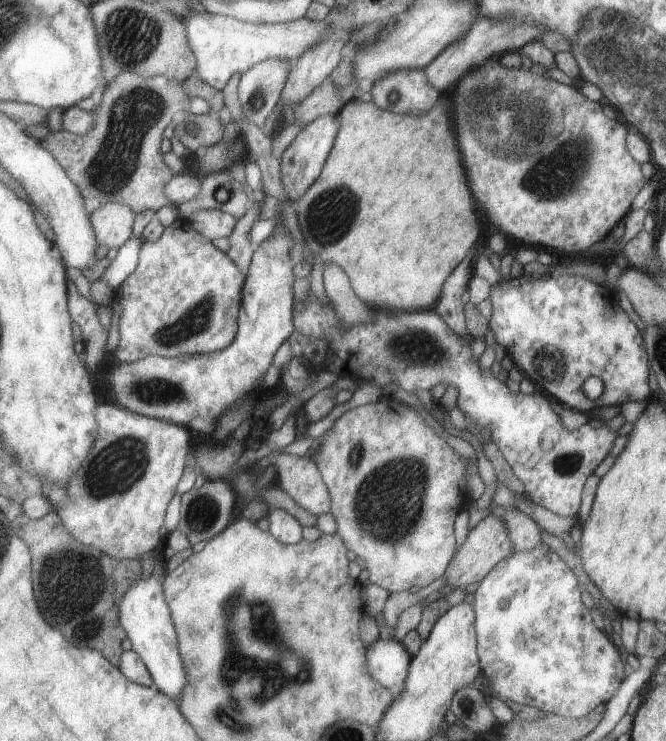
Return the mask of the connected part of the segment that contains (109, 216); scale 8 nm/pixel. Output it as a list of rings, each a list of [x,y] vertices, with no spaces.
[[[110,202],[90,213],[97,244],[108,249],[120,248],[132,236],[136,212],[130,206]]]

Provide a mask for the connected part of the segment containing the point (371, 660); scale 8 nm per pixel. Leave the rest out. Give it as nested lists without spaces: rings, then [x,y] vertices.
[[[379,637],[366,648],[366,670],[384,688],[395,691],[408,678],[412,658],[398,640],[383,640]]]

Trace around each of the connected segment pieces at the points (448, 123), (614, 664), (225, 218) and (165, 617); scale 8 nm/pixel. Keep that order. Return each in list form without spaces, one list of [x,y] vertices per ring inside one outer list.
[[[456,82],[454,86],[450,86],[448,90],[440,92],[438,102],[436,102],[436,104],[434,104],[434,106],[432,106],[432,108],[430,108],[426,114],[394,114],[394,112],[388,112],[388,110],[382,110],[382,108],[378,108],[373,100],[369,102],[359,102],[356,101],[356,98],[354,98],[353,100],[348,101],[340,109],[338,114],[340,116],[340,122],[338,123],[340,128],[336,136],[336,142],[334,142],[334,146],[332,147],[330,154],[327,156],[320,176],[318,176],[316,182],[314,182],[314,184],[312,184],[312,186],[306,190],[306,194],[304,194],[304,196],[300,196],[300,200],[295,202],[298,224],[300,230],[302,231],[302,236],[304,236],[305,244],[308,244],[308,247],[311,249],[313,255],[322,258],[325,264],[330,264],[330,262],[338,264],[338,266],[344,270],[346,276],[348,276],[348,278],[351,280],[354,292],[358,294],[358,298],[360,298],[362,302],[365,302],[370,308],[382,308],[382,310],[402,310],[402,312],[434,309],[436,302],[438,302],[438,298],[440,298],[440,292],[442,292],[442,286],[444,286],[446,278],[448,278],[448,276],[452,274],[454,268],[456,268],[458,264],[460,264],[460,262],[462,262],[462,260],[464,260],[464,258],[470,254],[470,250],[472,250],[472,247],[474,244],[476,244],[478,238],[480,238],[480,222],[478,222],[478,218],[476,218],[475,211],[473,212],[472,210],[472,190],[470,190],[469,184],[466,184],[466,180],[468,180],[468,178],[466,178],[466,168],[462,168],[462,164],[464,164],[464,162],[461,147],[459,146],[458,138],[454,138],[454,132],[457,132],[455,130],[456,120],[454,120],[454,111],[451,109],[454,106],[454,92],[456,92],[456,86],[458,86],[458,82]]]
[[[544,541],[534,550],[515,552],[498,562],[481,580],[472,605],[481,675],[488,680],[494,697],[507,704],[528,705],[578,719],[615,695],[626,678],[624,660],[610,635],[594,625],[590,609],[582,603],[582,592],[574,572]]]
[[[196,210],[188,214],[190,226],[208,240],[229,238],[238,219],[231,214],[219,210]]]
[[[154,572],[145,577],[141,575],[122,596],[118,616],[120,616],[122,628],[133,644],[132,650],[144,661],[156,688],[177,700],[184,692],[188,680],[186,680],[182,656],[178,650],[178,639],[171,610],[165,600],[162,576],[156,576]]]

